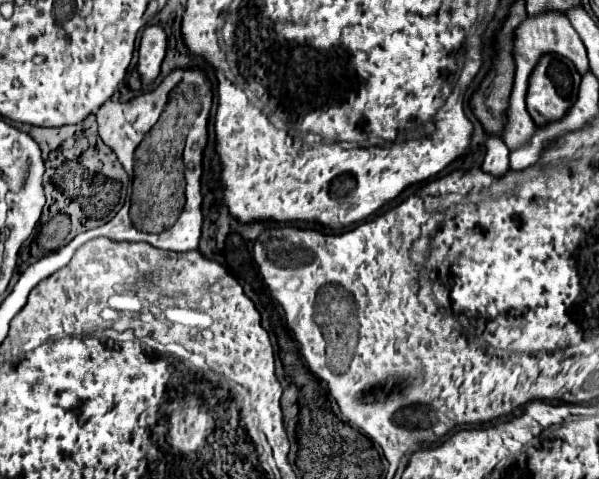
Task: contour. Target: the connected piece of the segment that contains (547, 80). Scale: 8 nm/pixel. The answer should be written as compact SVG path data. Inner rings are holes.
M542 54L542 58L538 60L538 66L534 66L530 74L530 86L526 94L526 108L532 120L536 124L546 124L550 120L562 118L566 110L576 102L578 84L580 84L580 74L568 58L554 56L554 54Z

